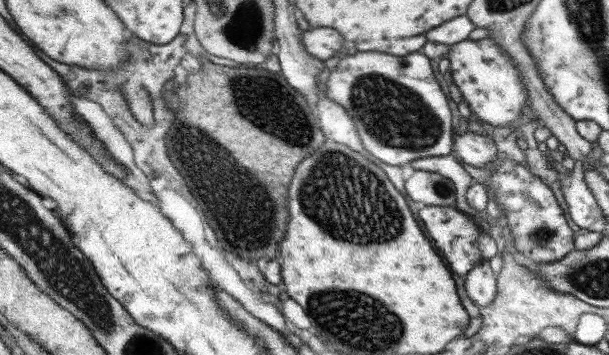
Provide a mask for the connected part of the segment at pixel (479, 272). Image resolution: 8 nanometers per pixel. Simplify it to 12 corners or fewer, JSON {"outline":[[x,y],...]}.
{"outline":[[484,260],[465,276],[468,296],[478,307],[493,303],[497,276]]}

